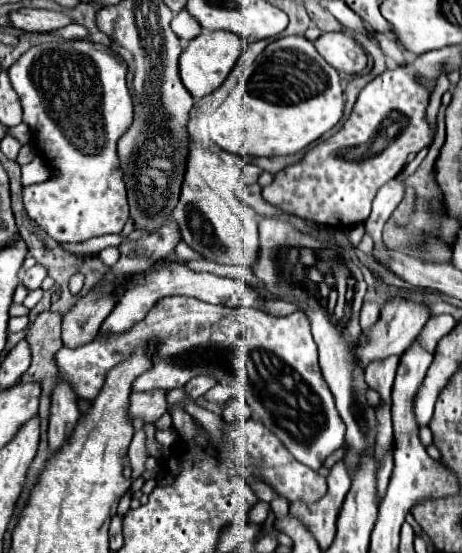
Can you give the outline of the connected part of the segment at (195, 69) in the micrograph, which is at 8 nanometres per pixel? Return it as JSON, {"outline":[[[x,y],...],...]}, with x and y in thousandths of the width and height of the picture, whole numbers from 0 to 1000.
{"outline":[[[437,54],[433,65],[424,65],[420,72],[407,76],[407,83],[394,90],[390,108],[385,108],[390,141],[394,141],[394,152],[403,156],[403,163],[420,177],[437,177],[446,170],[459,170],[489,145],[498,127],[506,123],[524,87],[528,87],[528,76],[502,58],[476,58],[476,54],[450,58],[450,54]]]}

